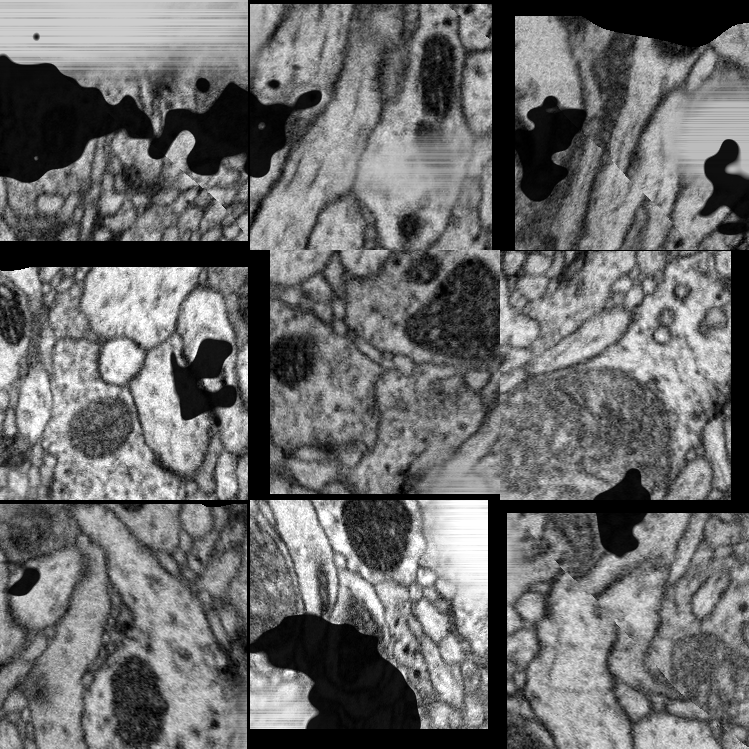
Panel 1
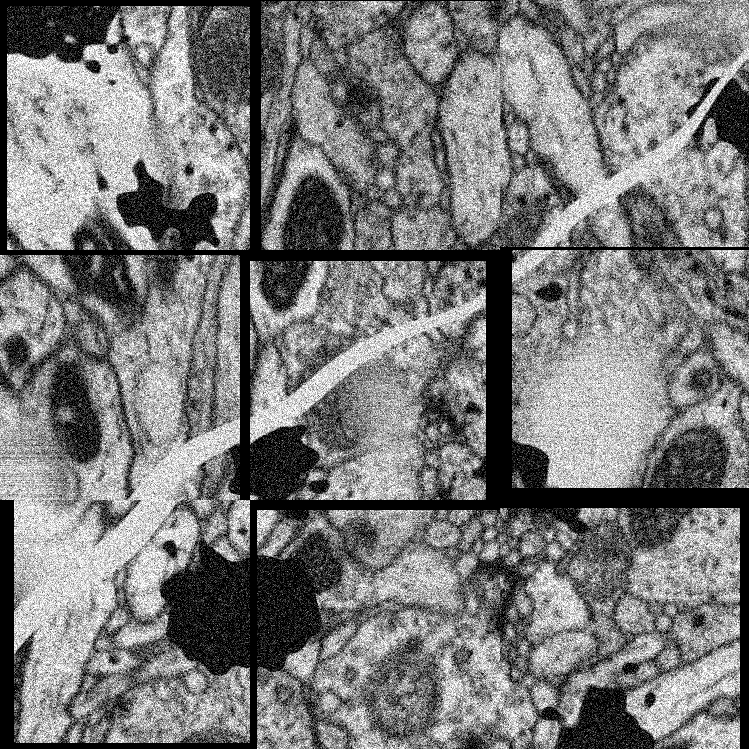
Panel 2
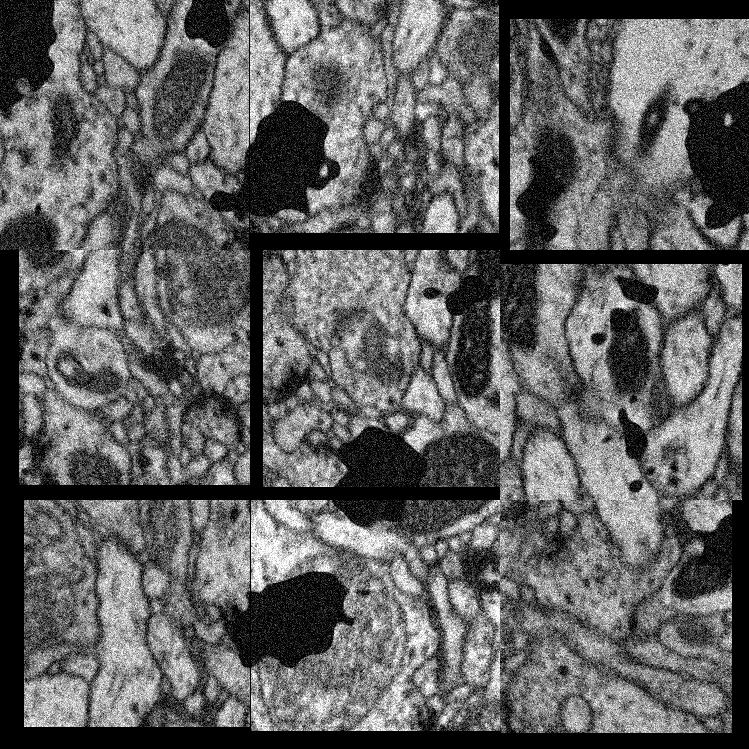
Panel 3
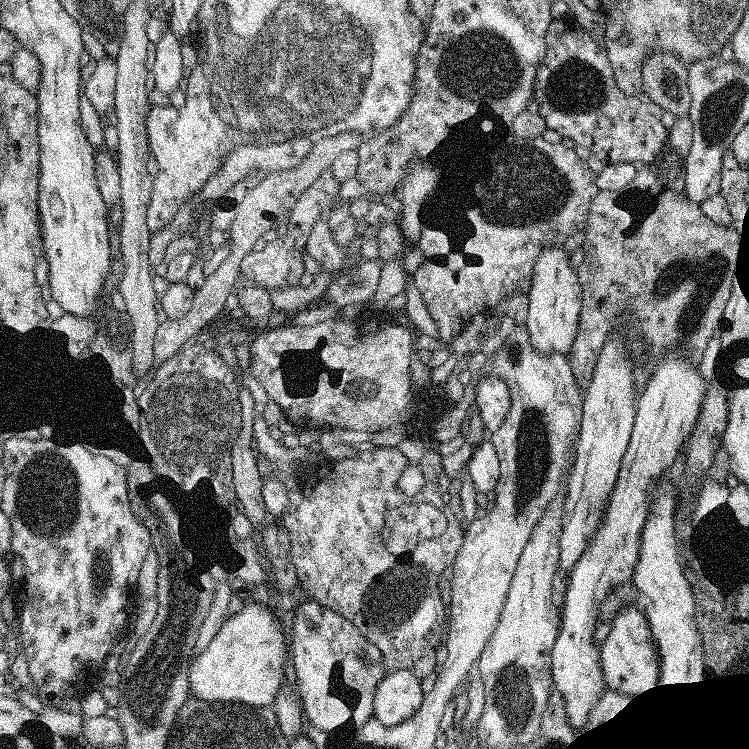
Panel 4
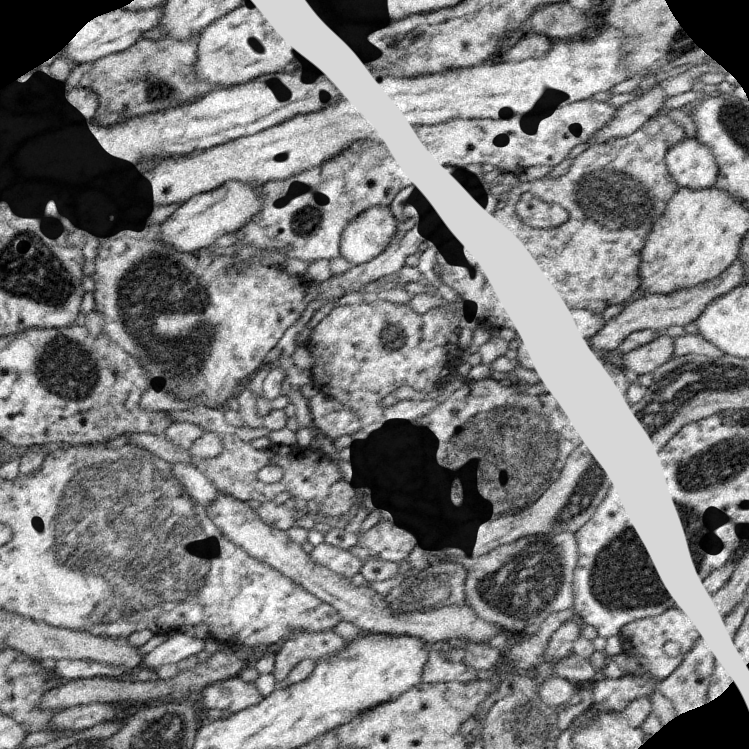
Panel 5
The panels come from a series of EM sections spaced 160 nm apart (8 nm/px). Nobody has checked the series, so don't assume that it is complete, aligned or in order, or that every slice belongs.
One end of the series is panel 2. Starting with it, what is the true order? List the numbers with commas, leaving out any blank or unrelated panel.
2, 3, 1, 5, 4

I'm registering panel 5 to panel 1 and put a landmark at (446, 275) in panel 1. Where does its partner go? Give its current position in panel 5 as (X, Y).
(196, 313)

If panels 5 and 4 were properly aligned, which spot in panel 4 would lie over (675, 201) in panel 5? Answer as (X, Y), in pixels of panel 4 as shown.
(362, 662)

